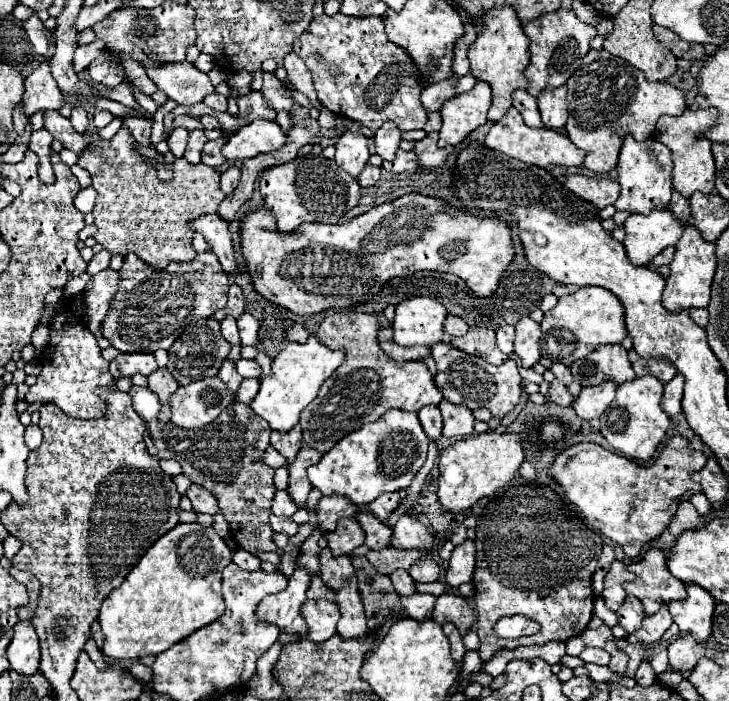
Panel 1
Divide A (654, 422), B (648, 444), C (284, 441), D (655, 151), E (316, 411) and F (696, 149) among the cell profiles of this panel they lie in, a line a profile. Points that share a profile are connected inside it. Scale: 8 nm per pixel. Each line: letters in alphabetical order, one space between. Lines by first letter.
A B
C
D
E
F

